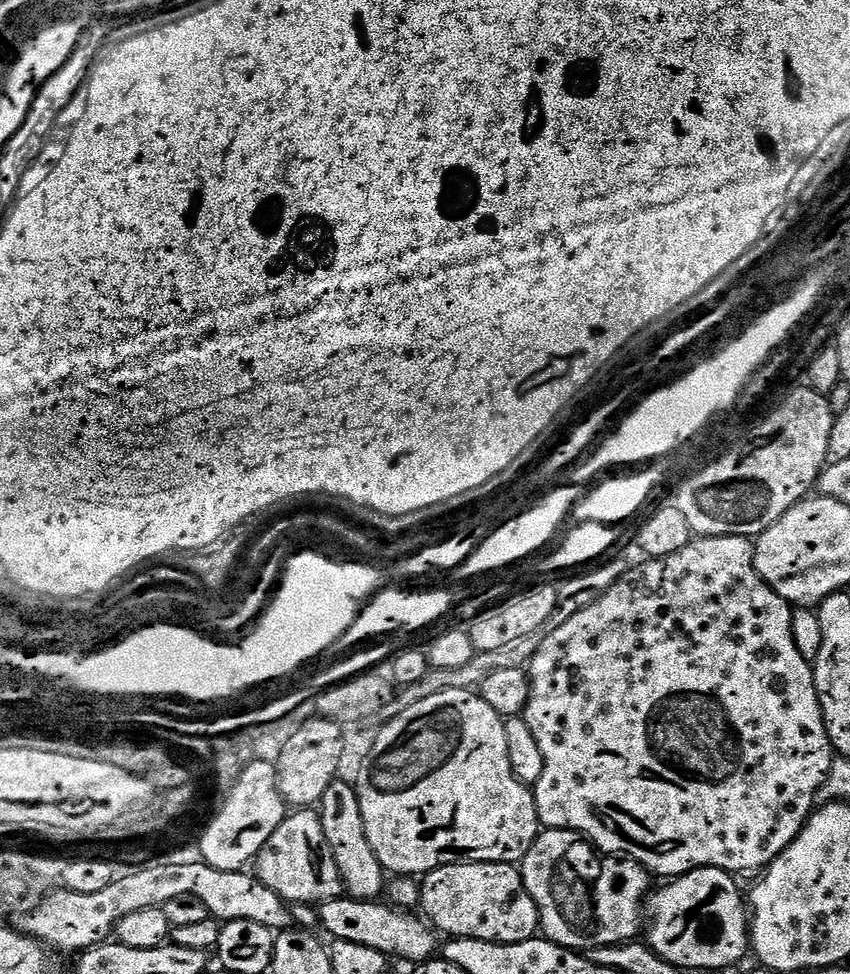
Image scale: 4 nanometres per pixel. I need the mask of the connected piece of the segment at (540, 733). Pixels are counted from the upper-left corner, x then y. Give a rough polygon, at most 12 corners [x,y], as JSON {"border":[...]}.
{"border":[[746,536],[545,635],[545,829],[767,869],[834,759]]}

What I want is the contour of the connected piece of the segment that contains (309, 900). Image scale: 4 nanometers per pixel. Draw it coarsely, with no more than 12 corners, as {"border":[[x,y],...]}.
{"border":[[320,814],[285,815],[254,872],[289,905],[345,895]]}

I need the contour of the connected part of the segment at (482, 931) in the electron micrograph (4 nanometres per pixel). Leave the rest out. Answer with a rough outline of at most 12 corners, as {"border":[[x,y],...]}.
{"border":[[447,864],[418,904],[448,938],[521,944],[540,926],[514,864]]}

